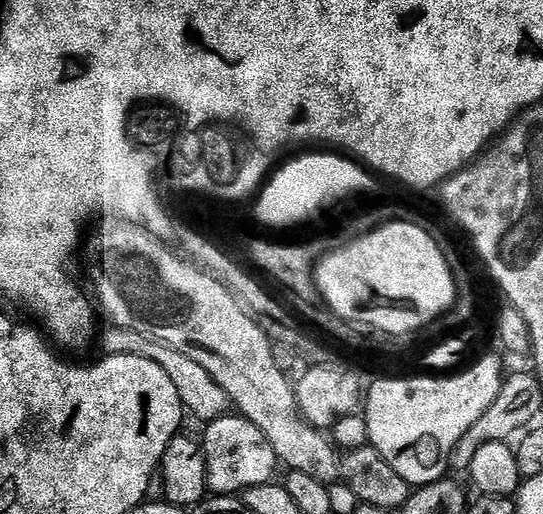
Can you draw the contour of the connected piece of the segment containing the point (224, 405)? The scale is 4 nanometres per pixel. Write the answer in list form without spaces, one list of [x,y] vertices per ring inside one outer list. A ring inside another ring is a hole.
[[[113,326],[105,332],[102,346],[107,355],[142,356],[143,359],[154,360],[163,368],[166,376],[170,377],[175,388],[178,389],[179,398],[184,403],[185,411],[191,417],[193,415],[196,419],[202,420],[201,423],[207,424],[227,413],[230,403],[224,389],[209,376],[209,373],[201,365],[195,364],[194,360],[190,360],[185,354],[174,352],[169,346],[155,341],[152,337],[142,336],[141,333]]]

